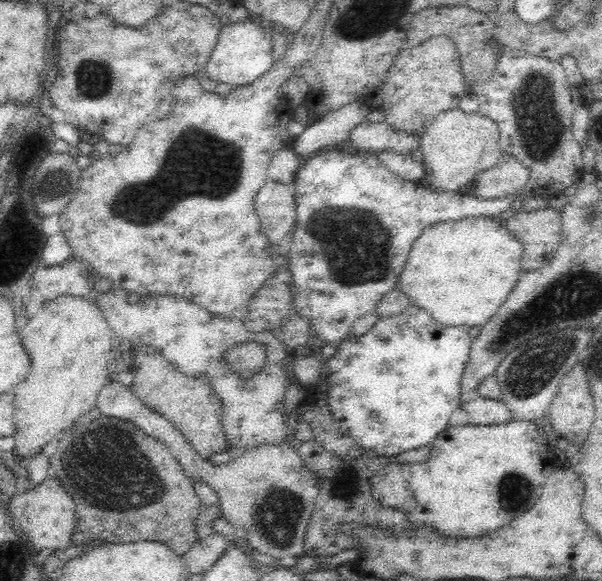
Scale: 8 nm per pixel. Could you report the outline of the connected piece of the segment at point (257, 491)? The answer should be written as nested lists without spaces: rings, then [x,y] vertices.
[[[116,380],[108,381],[98,395],[96,407],[102,416],[130,421],[147,435],[166,443],[188,478],[195,477],[214,489],[219,497],[221,517],[237,527],[245,527],[246,539],[252,549],[275,559],[304,555],[307,527],[320,485],[315,472],[307,469],[288,440],[241,452],[229,463],[214,466],[191,448],[169,420],[135,397],[130,387],[122,386]]]

